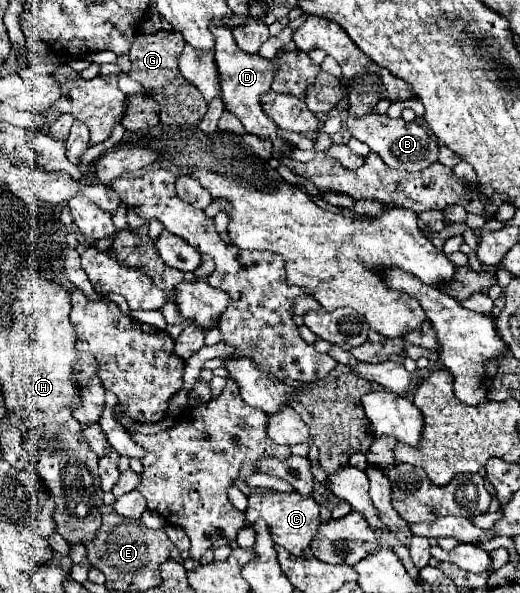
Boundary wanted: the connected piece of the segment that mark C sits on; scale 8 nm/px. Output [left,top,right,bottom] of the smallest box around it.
[238,490,320,558]

